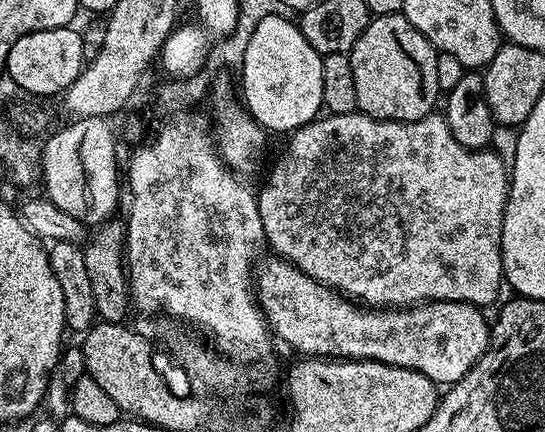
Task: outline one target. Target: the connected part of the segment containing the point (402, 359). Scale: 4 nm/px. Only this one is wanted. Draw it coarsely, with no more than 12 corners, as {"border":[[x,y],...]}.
{"border":[[279,257],[254,271],[301,356],[373,359],[437,385],[488,348],[473,303],[361,305]]}

